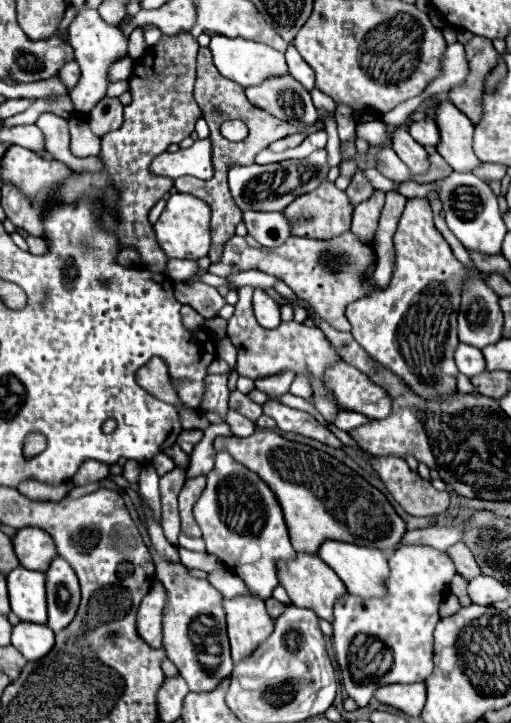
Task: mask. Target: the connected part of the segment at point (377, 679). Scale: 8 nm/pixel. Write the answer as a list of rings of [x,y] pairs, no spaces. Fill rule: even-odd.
[[[400,546],[390,554],[388,564],[388,594],[382,600],[360,600],[346,594],[334,606],[334,652],[342,670],[344,690],[358,706],[366,706],[380,686],[424,682],[432,674],[432,632],[440,620],[438,606],[444,600],[448,584],[456,576],[452,558],[430,546]],[[384,648],[392,652],[392,666],[388,672],[384,672]]]

